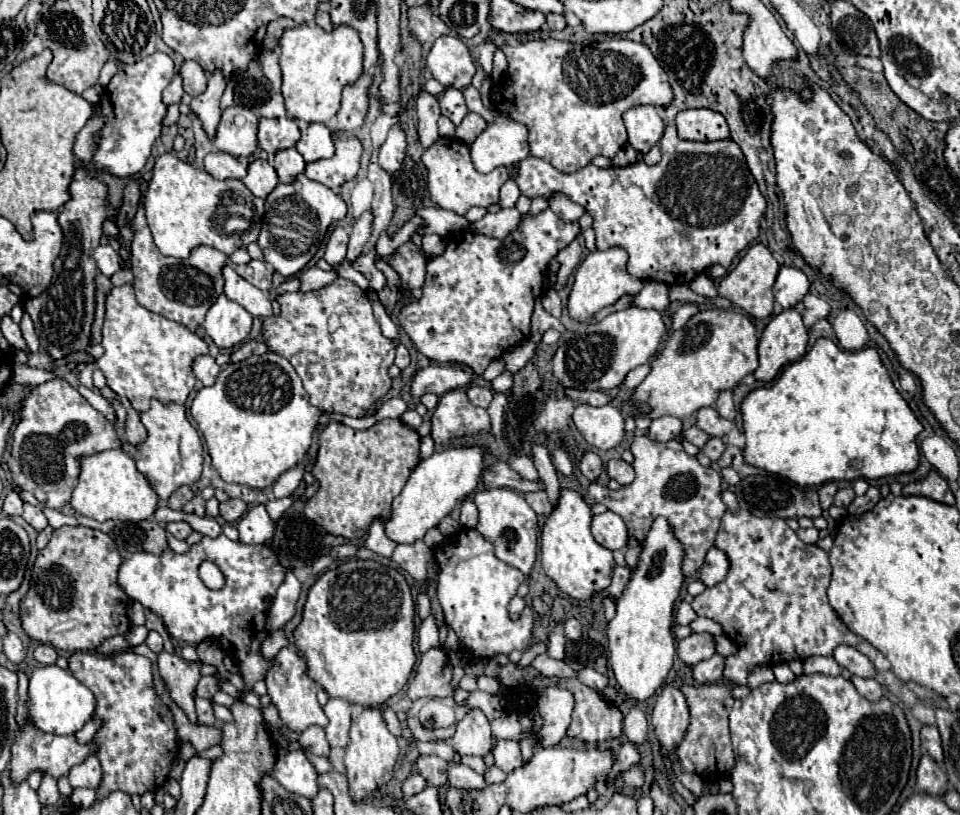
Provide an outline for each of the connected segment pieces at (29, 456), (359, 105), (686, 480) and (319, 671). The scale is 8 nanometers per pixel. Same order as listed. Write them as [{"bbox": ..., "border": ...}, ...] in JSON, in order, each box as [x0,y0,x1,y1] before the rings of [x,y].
[{"bbox":[7,378,125,508],"border":[[[57,378],[33,388],[23,402],[23,414],[13,430],[13,450],[7,462],[13,482],[31,492],[43,506],[63,508],[77,484],[79,460],[119,446],[115,436],[123,434],[125,408],[119,402],[113,402],[113,406],[119,414],[119,432],[69,382]]]},{"bbox":[337,74,371,132],"border":[[[363,74],[355,84],[343,88],[341,108],[337,112],[337,130],[353,132],[363,124],[363,118],[365,118],[365,112],[369,106],[369,102],[367,102],[369,84],[371,84],[371,78],[367,74]]]},{"bbox":[583,436,725,578],"border":[[[637,436],[631,444],[631,452],[635,456],[633,484],[615,492],[593,482],[587,486],[583,498],[589,506],[605,504],[611,512],[619,514],[627,524],[629,534],[637,536],[639,540],[645,538],[651,522],[657,516],[665,516],[673,528],[675,538],[685,548],[683,574],[691,578],[703,566],[707,550],[713,548],[719,522],[725,514],[725,504],[721,502],[721,474],[711,466],[701,466],[697,458],[683,450],[679,440],[655,442],[649,436]]]},{"bbox":[293,560,417,708],"border":[[[349,560],[325,570],[311,586],[301,626],[293,632],[295,646],[307,660],[307,674],[319,682],[329,696],[361,706],[377,708],[395,696],[409,680],[417,656],[413,650],[415,604],[405,576],[375,560]]]}]

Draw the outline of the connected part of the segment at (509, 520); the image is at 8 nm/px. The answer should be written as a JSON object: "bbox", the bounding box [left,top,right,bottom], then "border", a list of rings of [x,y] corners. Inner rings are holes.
{"bbox":[473,488,537,576],"border":[[[491,488],[479,490],[473,498],[479,510],[479,522],[475,530],[479,530],[485,540],[491,540],[495,548],[495,556],[513,568],[519,568],[525,576],[531,572],[537,556],[537,514],[525,502],[523,494],[509,488]]]}

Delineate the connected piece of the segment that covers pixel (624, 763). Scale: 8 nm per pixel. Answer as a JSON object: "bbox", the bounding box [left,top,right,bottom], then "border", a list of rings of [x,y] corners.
{"bbox":[607,742,639,785],"border":[[[623,742],[623,744],[621,744],[621,750],[619,750],[619,754],[617,754],[617,762],[615,762],[609,773],[607,784],[610,785],[613,783],[619,772],[631,768],[631,766],[637,764],[637,762],[639,762],[639,750],[637,750],[637,746],[635,746],[633,742]]]}

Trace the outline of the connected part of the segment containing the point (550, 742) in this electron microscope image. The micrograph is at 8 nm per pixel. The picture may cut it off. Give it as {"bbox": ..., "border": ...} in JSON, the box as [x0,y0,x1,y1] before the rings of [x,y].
{"bbox":[535,686,573,748],"border":[[[549,686],[535,694],[535,710],[541,714],[543,726],[539,730],[539,744],[553,748],[565,736],[573,712],[573,696],[569,690]]]}

